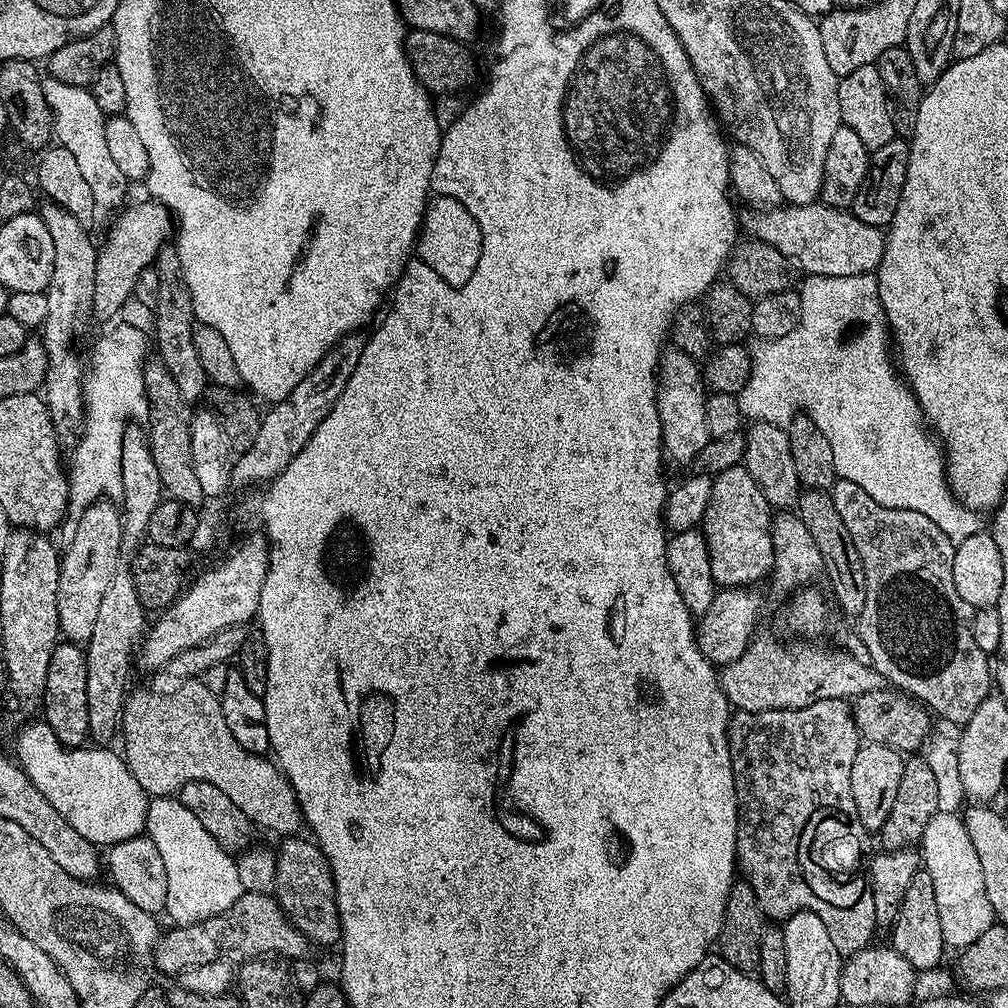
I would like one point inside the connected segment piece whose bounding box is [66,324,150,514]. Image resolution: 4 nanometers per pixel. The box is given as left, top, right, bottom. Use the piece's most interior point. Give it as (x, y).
(114, 386)

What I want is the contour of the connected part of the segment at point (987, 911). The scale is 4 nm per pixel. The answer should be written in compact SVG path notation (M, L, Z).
M941 810L930 818L926 834L922 834L919 847L922 849L922 868L934 881L934 895L938 901L938 918L942 922L942 938L949 949L969 948L986 930L990 930L996 920L986 895L986 882L982 879L982 865L970 842L963 819L947 810Z

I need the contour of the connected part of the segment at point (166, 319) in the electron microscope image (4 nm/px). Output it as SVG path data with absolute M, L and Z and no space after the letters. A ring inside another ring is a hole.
M165 246L161 248L160 253L156 255L155 270L158 274L158 302L154 309L156 315L156 340L154 336L154 348L158 351L158 358L170 370L174 382L178 382L178 390L190 402L196 402L196 399L205 395L210 381L206 370L202 370L202 361L198 358L198 350L194 350L194 330L197 326L196 315L194 314L194 302L190 298L190 286L186 286L184 275L182 274L182 258L178 258L175 247Z

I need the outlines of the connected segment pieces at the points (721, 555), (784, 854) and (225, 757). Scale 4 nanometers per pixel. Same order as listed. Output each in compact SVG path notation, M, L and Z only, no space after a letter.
M743 463L730 466L730 470L722 470L714 477L702 531L716 585L720 588L747 588L756 586L763 576L765 579L771 573L774 562L773 515L766 494L762 494L758 482L750 478Z
M830 698L816 700L810 706L801 708L783 708L782 710L766 710L765 712L731 713L728 721L728 745L734 770L734 786L738 802L738 826L736 827L736 862L742 880L754 890L765 917L772 922L783 922L795 912L813 912L826 922L826 930L830 930L830 938L834 938L834 946L840 951L841 957L847 958L855 952L869 947L873 943L872 931L878 925L874 918L874 894L872 879L868 877L870 857L874 852L874 840L862 826L858 818L858 810L854 810L854 794L850 794L850 766L854 766L854 754L862 747L862 737L856 728L853 716L853 705L848 700Z
M196 678L177 688L180 688L177 692L167 694L156 690L133 691L125 699L122 755L134 778L138 778L138 786L155 798L179 793L180 788L192 780L210 782L210 786L218 786L257 829L269 828L280 832L281 837L299 833L302 817L296 791L267 755L238 746L234 734L230 734L230 726L226 726L226 718L222 718L219 695Z

